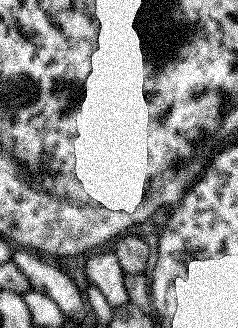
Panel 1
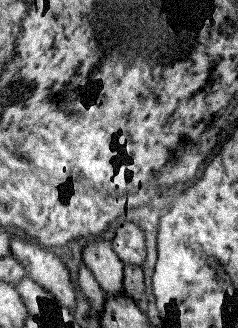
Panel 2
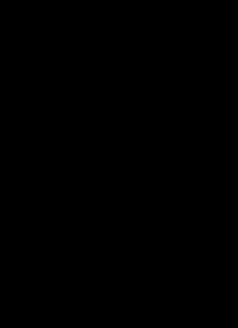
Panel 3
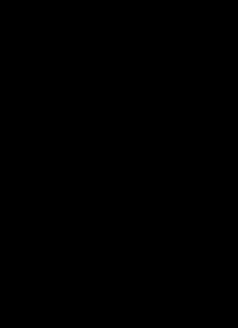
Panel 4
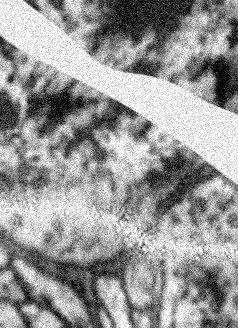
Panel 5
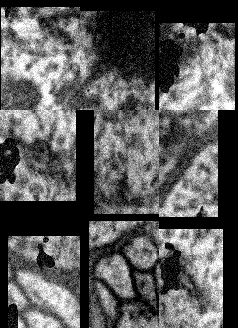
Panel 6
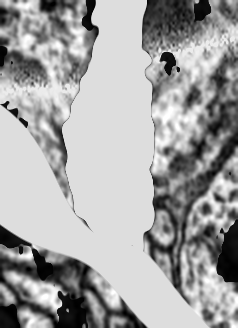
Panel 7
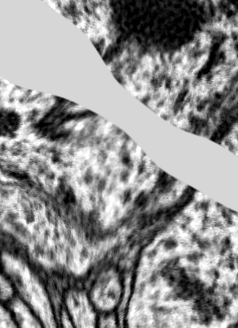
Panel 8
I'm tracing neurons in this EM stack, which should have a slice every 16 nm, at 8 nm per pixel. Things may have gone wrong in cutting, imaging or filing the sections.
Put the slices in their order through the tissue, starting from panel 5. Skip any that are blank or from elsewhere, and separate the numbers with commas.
5, 1, 6, 7, 8, 2

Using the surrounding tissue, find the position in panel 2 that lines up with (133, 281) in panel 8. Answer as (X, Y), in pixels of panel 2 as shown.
(156, 246)

